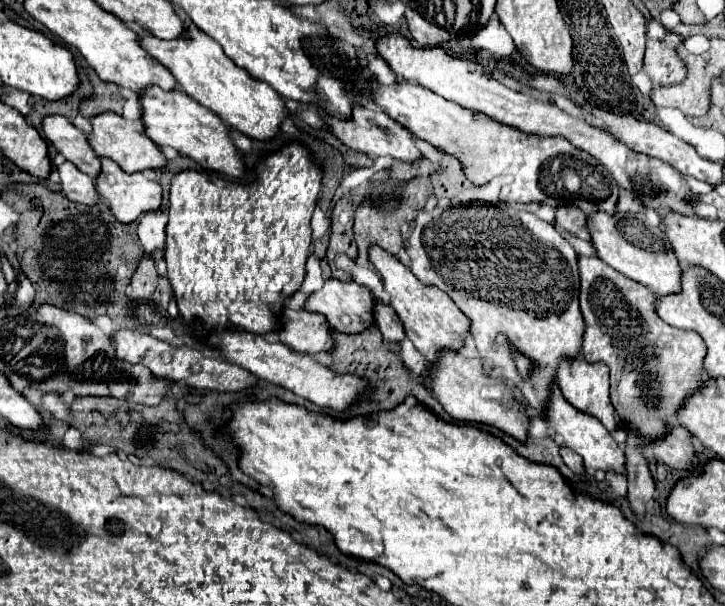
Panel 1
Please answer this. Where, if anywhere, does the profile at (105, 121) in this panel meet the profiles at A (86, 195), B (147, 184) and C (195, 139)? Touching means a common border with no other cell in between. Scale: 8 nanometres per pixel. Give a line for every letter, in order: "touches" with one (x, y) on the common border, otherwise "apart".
A: apart
B: touches (121, 166)
C: touches (147, 135)

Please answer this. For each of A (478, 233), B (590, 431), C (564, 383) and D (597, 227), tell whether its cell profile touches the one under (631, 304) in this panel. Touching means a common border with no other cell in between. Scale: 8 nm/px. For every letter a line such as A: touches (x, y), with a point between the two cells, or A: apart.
A: touches (579, 306)
B: touches (625, 463)
C: touches (608, 386)
D: touches (627, 276)

